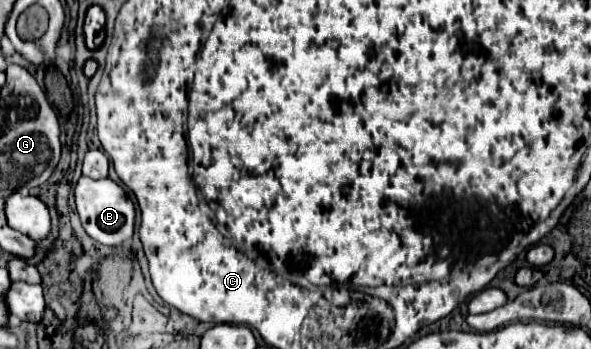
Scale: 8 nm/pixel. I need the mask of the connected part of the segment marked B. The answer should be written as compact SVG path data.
M81 176L79 184L75 188L75 204L77 204L77 212L81 216L83 228L93 240L115 248L115 246L121 246L123 242L133 238L135 206L127 198L125 190L119 184L115 184L111 178L91 180L91 178Z

